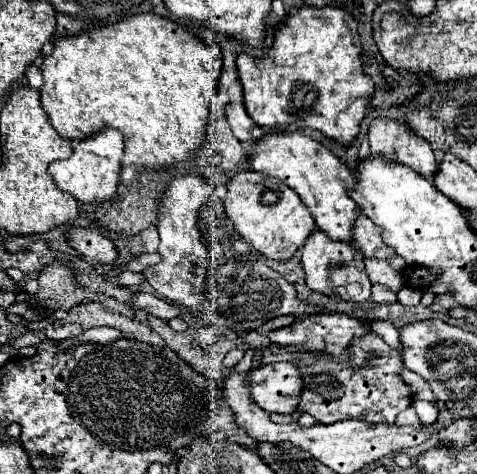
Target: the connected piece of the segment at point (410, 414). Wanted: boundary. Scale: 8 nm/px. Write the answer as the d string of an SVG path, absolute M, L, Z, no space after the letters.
M409 406L407 410L403 410L403 412L397 416L397 424L399 424L399 426L405 426L405 424L409 424L409 426L419 426L421 420L419 420L415 408Z

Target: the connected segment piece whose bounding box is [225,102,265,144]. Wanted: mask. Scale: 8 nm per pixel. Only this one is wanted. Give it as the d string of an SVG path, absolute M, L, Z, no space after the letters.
M229 102L225 106L225 114L227 114L227 120L229 120L229 126L235 134L235 138L243 144L251 144L251 142L257 142L265 130L259 128L245 112L245 106L241 102Z

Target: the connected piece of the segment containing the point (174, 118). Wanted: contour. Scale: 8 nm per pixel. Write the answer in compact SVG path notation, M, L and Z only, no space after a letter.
M141 12L141 14L133 14L127 16L115 24L105 24L105 26L97 26L91 28L87 32L79 32L75 36L65 36L61 40L57 40L53 44L53 50L43 58L43 86L41 86L41 106L47 112L53 128L69 140L83 140L103 128L117 128L123 132L125 140L125 152L123 152L123 166L135 164L139 170L143 168L159 168L159 166L171 166L173 162L181 162L181 160L189 160L193 158L193 152L197 146L203 144L203 140L207 138L207 122L209 122L209 108L213 102L213 96L217 92L217 80L221 76L221 68L223 68L223 56L221 56L221 48L217 44L205 44L203 40L195 38L193 34L189 34L185 30L185 26L157 16L153 12Z

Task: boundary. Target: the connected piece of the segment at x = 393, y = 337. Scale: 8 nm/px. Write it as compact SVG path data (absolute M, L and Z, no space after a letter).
M365 320L371 328L371 332L379 334L389 346L395 346L399 348L399 330L391 324L391 322L385 322L385 320Z

